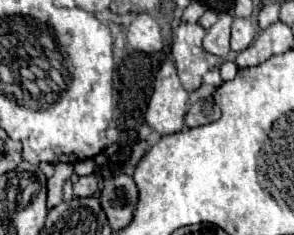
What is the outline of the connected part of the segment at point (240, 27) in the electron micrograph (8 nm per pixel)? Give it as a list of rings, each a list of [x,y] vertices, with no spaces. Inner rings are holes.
[[[235,18],[231,28],[231,50],[241,52],[245,50],[255,38],[255,28],[247,18]]]

